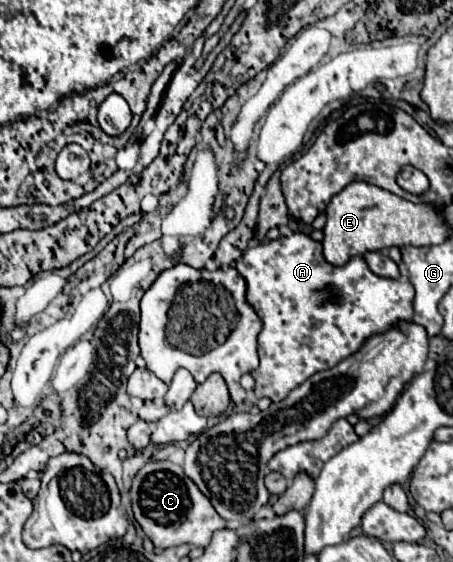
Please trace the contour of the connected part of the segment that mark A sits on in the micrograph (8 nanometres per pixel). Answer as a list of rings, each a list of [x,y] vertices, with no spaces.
[[[301,232],[249,248],[237,260],[235,268],[247,282],[247,302],[263,322],[263,330],[257,338],[259,368],[251,372],[255,378],[253,394],[257,398],[267,396],[273,402],[281,402],[293,388],[297,388],[315,372],[329,370],[343,358],[357,352],[369,336],[385,332],[387,328],[395,326],[397,320],[413,320],[415,292],[407,278],[381,278],[369,270],[363,256],[351,258],[343,266],[331,266],[321,254],[321,242]]]

